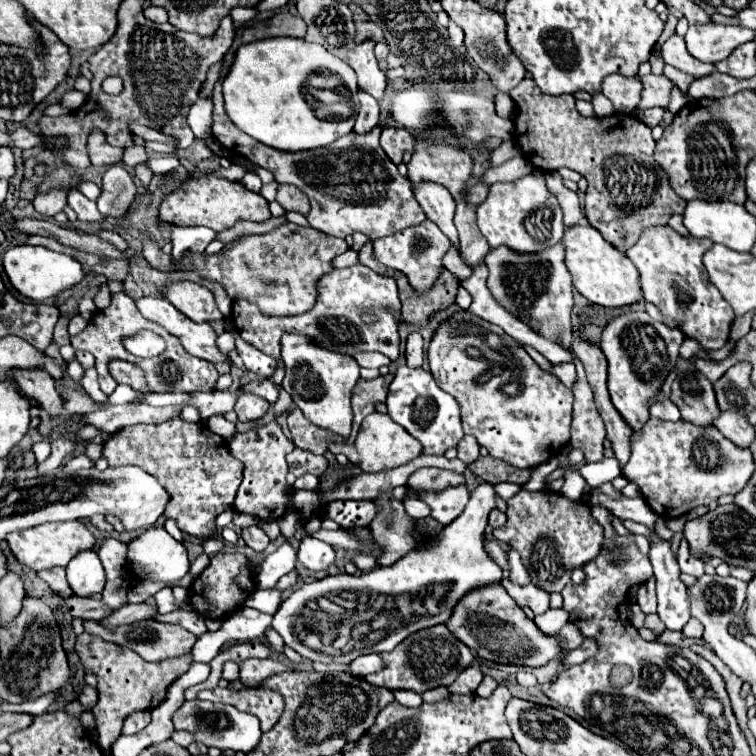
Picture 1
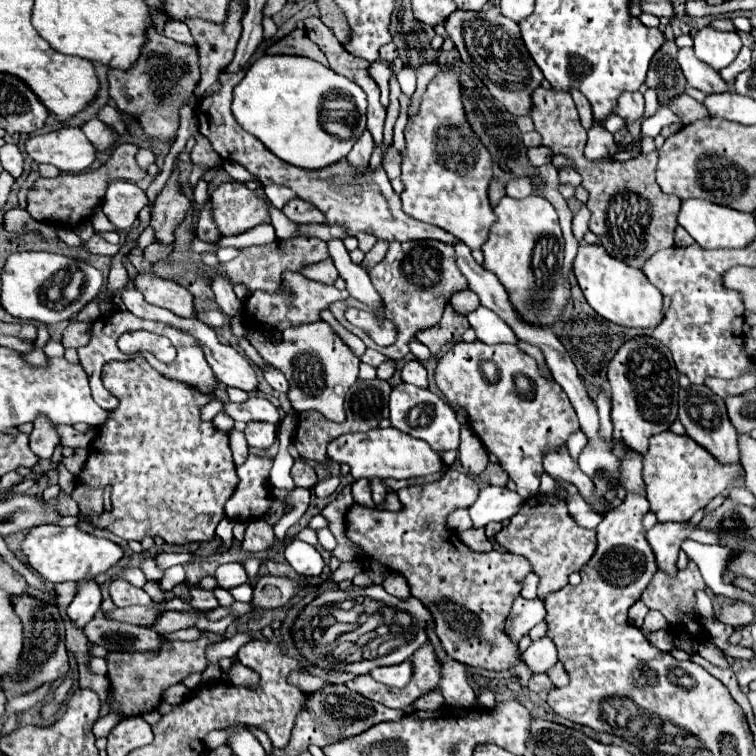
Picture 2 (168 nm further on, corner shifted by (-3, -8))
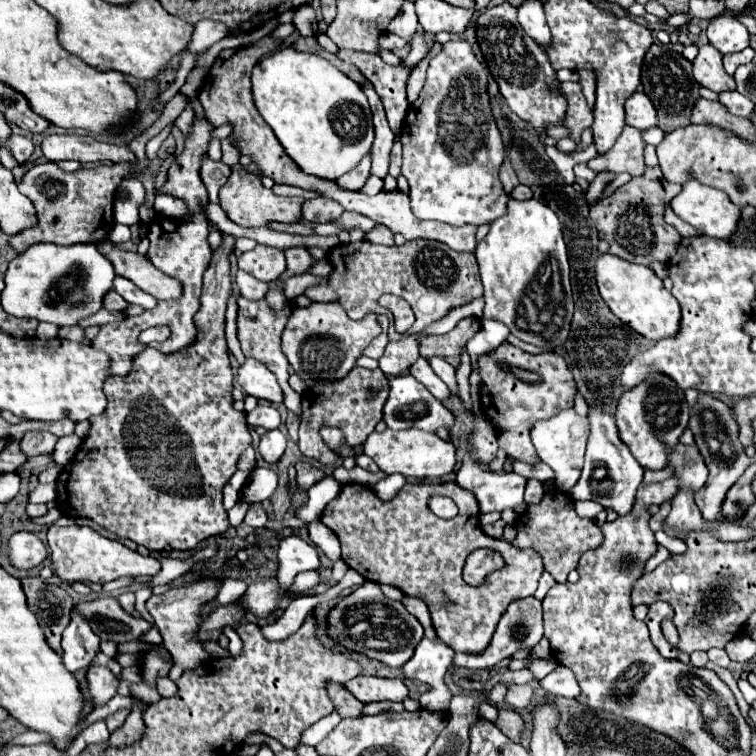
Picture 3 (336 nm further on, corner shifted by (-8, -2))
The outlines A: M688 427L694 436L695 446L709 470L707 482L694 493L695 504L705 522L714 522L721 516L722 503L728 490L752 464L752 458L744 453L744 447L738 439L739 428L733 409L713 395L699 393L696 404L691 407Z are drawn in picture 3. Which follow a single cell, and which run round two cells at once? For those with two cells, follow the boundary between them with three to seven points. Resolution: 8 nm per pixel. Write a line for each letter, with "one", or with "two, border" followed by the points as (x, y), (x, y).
A: one

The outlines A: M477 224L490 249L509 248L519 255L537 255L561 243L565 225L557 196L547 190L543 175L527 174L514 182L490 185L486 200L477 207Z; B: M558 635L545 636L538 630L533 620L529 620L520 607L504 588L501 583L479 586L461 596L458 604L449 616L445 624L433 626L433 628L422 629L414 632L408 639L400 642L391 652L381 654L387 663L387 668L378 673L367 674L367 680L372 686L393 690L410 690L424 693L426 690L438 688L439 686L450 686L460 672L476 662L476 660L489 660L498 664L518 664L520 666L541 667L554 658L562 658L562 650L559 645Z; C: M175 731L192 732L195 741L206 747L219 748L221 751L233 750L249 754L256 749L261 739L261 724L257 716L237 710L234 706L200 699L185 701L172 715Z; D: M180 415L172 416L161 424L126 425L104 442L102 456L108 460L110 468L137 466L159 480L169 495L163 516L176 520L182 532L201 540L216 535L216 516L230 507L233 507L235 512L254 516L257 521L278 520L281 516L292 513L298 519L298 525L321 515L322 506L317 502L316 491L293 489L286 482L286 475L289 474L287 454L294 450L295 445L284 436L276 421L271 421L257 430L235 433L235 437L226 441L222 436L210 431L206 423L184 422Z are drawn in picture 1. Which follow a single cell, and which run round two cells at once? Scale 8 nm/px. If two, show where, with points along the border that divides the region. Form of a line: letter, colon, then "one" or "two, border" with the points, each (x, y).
A: one
B: two, border (445, 624), (461, 642), (477, 658)
C: one
D: two, border (229, 441), (227, 444), (229, 453), (242, 465), (242, 479), (232, 501), (233, 506)

